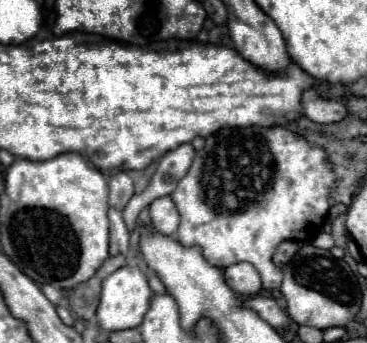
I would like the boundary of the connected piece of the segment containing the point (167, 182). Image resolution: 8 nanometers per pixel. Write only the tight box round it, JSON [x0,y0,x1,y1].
[123,143,195,229]

